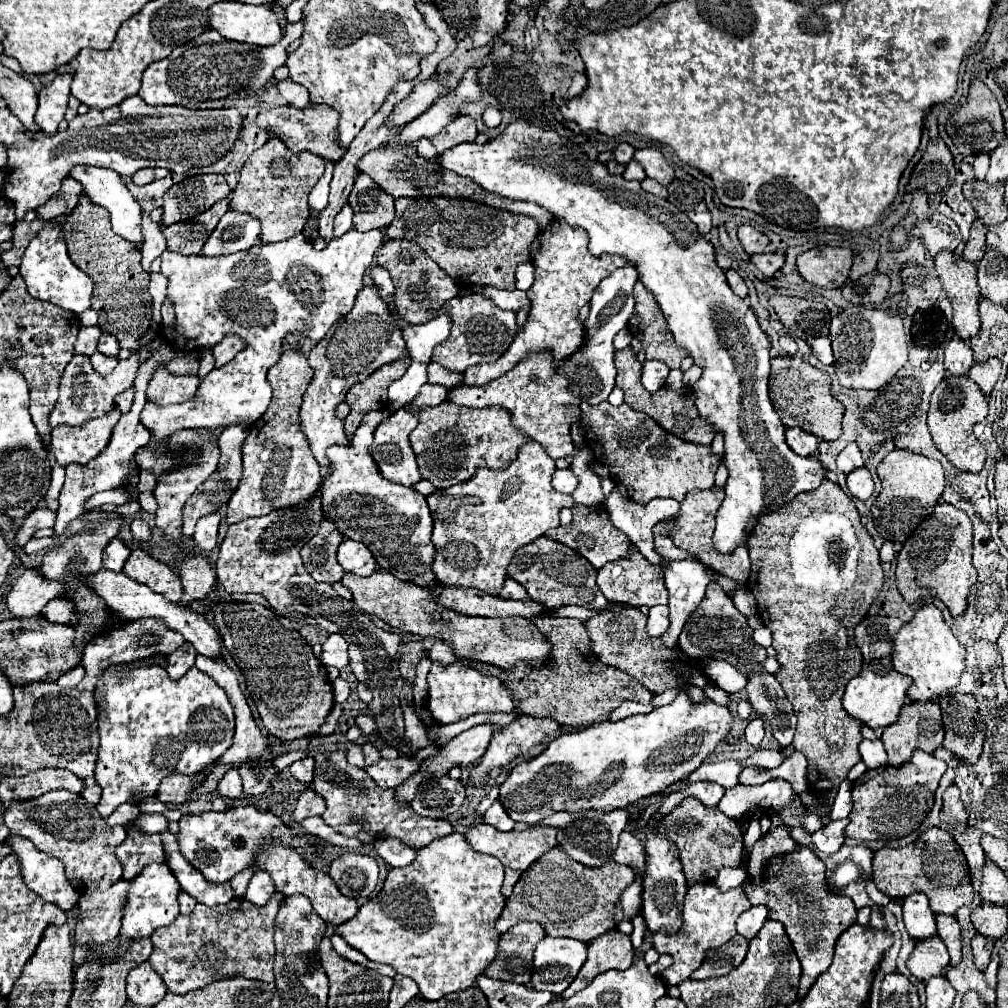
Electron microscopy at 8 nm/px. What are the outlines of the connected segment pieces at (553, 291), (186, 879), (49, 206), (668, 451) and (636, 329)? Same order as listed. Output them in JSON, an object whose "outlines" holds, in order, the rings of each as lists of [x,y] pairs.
{"outlines":[[[[553,219],[553,225],[545,233],[539,233],[539,237],[535,239],[535,245],[531,245],[531,257],[533,257],[533,265],[535,265],[535,283],[527,291],[527,295],[531,299],[531,309],[529,309],[527,321],[517,331],[515,341],[511,343],[509,351],[505,351],[503,357],[499,357],[495,363],[469,367],[465,371],[465,375],[463,375],[463,385],[467,385],[467,387],[487,385],[489,381],[493,381],[493,379],[505,375],[509,369],[513,369],[523,357],[529,357],[529,355],[541,353],[541,351],[549,351],[551,357],[553,357],[553,367],[557,367],[565,357],[569,357],[569,353],[573,353],[573,351],[577,351],[581,347],[581,341],[583,341],[583,325],[577,321],[579,309],[589,303],[589,297],[591,297],[593,289],[601,283],[601,279],[609,277],[615,269],[627,265],[625,257],[619,257],[619,255],[607,255],[607,253],[601,255],[601,257],[591,255],[587,251],[587,241],[589,241],[589,237],[587,237],[585,229],[571,227],[565,221],[561,221],[561,219]]],[[[171,831],[161,833],[161,841],[163,841],[167,865],[169,865],[171,873],[175,875],[175,879],[179,881],[179,885],[185,893],[189,893],[199,903],[205,903],[209,907],[227,903],[235,897],[229,883],[211,883],[211,881],[207,881],[189,861],[185,861],[185,857],[181,857],[181,853],[177,849],[175,835]]],[[[65,177],[61,183],[61,189],[47,203],[37,207],[37,215],[45,221],[67,217],[75,209],[81,191],[83,191],[81,185],[77,181],[73,181],[73,177]]],[[[609,401],[599,405],[581,403],[581,411],[585,411],[587,425],[585,443],[591,449],[595,461],[609,465],[611,479],[621,481],[635,503],[645,505],[655,497],[683,501],[691,491],[713,487],[721,457],[713,455],[709,447],[693,445],[671,435],[649,415],[631,409],[627,403],[621,403],[619,407],[613,407]]],[[[637,281],[633,297],[635,297],[635,311],[629,319],[627,329],[633,333],[635,339],[641,341],[645,359],[657,359],[663,361],[669,369],[679,369],[687,353],[685,349],[675,345],[667,321],[661,309],[657,309],[657,303],[653,301],[653,295]]]]}

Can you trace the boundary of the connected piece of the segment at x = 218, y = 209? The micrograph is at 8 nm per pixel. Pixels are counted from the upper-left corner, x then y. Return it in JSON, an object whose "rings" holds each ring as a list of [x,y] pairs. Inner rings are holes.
{"rings":[[[225,199],[215,203],[211,209],[203,211],[191,221],[181,221],[175,225],[161,227],[167,239],[167,249],[181,255],[197,255],[227,209],[229,209],[229,201]]]}

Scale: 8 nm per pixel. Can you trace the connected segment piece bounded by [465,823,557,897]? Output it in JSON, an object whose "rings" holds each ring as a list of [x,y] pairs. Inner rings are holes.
{"rings":[[[477,823],[473,827],[469,827],[469,831],[465,831],[465,839],[467,843],[479,851],[479,853],[487,853],[487,855],[493,855],[497,857],[503,867],[505,867],[505,881],[503,881],[503,887],[501,887],[501,893],[505,897],[511,895],[513,891],[513,885],[517,883],[517,879],[521,877],[521,873],[533,863],[537,861],[541,855],[545,855],[547,851],[551,851],[557,841],[555,841],[555,829],[553,827],[535,827],[535,829],[527,829],[527,831],[499,831],[499,829],[493,829],[493,825],[485,825],[485,823]]]}

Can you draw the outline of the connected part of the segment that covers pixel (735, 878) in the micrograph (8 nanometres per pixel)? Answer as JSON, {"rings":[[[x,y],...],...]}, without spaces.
{"rings":[[[739,865],[739,867],[723,867],[713,883],[719,891],[729,891],[733,887],[741,887],[745,879],[747,879],[747,871],[743,865]]]}

